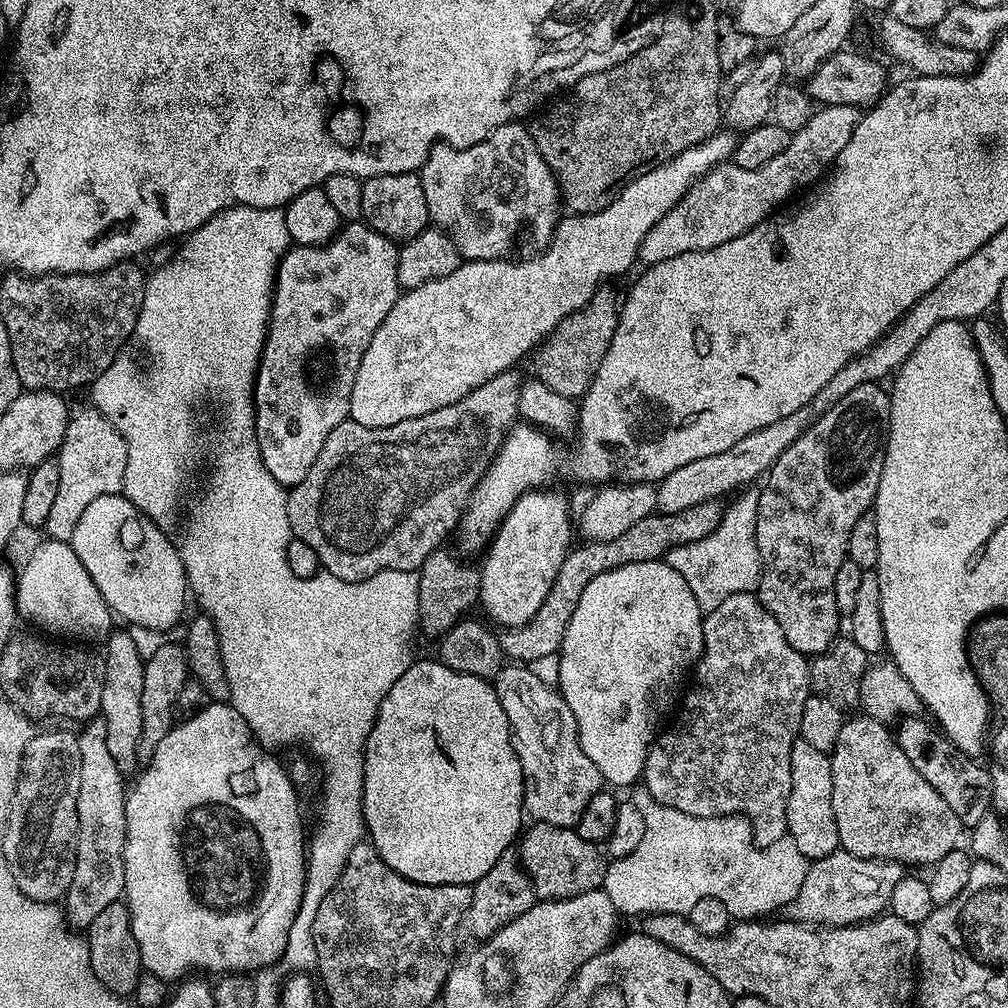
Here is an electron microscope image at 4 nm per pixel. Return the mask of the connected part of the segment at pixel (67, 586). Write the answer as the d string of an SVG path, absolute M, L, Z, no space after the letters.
M44 538L29 554L28 561L20 570L18 568L16 611L21 621L37 624L41 633L49 632L44 634L68 642L88 642L84 640L96 640L99 636L104 638L114 628L112 609L102 598L98 586L94 586L94 578L90 578L78 554L74 554L71 543L66 540Z

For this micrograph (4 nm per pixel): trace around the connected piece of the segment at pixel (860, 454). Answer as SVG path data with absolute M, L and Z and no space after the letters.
M879 383L858 386L812 421L812 425L772 463L763 481L764 488L759 489L756 523L760 551L758 595L762 606L774 614L774 622L782 626L786 642L806 658L826 651L838 639L839 632L836 631L842 617L834 602L834 574L838 574L838 566L848 558L846 542L854 522L869 515L876 502L892 405L889 393L880 388L883 387Z

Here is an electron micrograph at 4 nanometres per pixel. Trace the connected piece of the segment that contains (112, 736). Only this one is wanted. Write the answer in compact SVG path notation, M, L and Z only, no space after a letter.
M127 630L113 631L106 643L108 645L102 649L104 681L99 710L99 715L106 722L106 747L110 749L110 758L114 758L114 766L120 773L135 773L142 738L142 678L145 659L139 656Z

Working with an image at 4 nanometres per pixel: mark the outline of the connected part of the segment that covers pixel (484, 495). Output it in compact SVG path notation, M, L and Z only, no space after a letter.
M527 422L517 423L505 435L500 451L488 465L488 471L472 491L464 508L464 515L458 525L462 547L483 549L520 496L551 485L548 483L560 472L560 452L552 443L554 440L549 433L542 432Z

